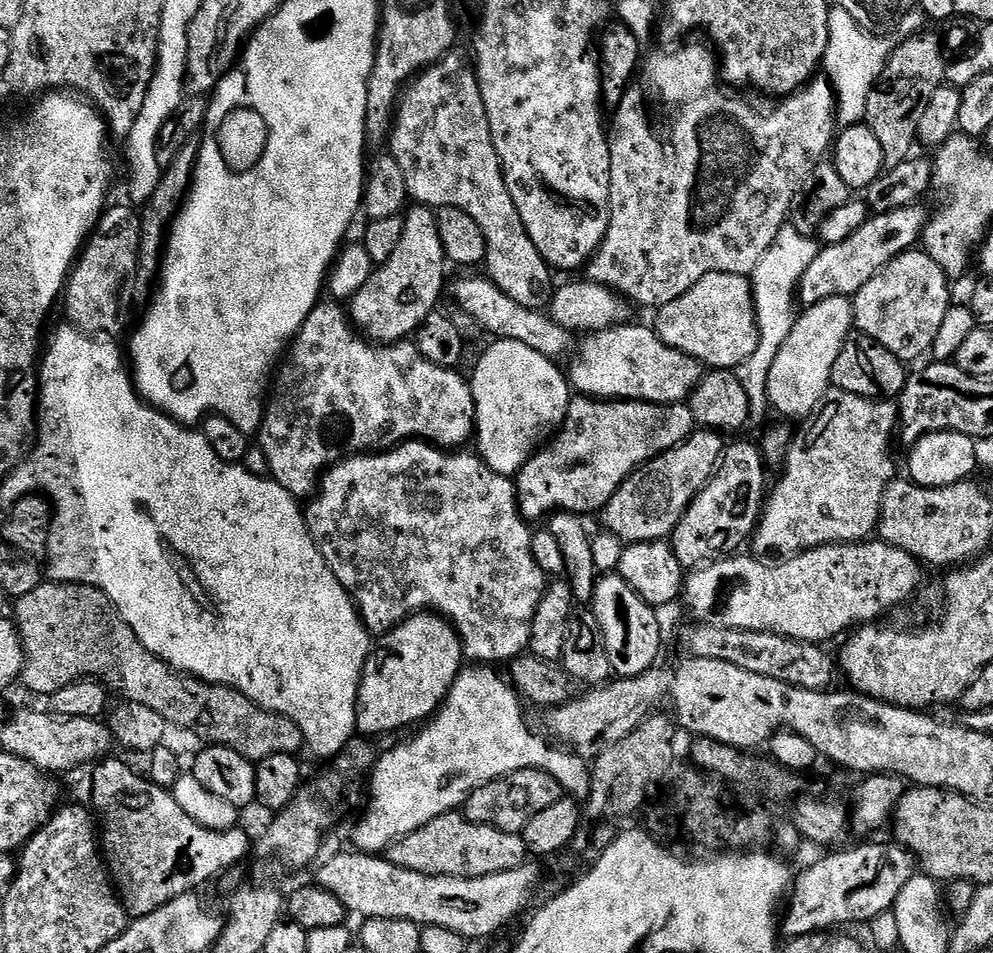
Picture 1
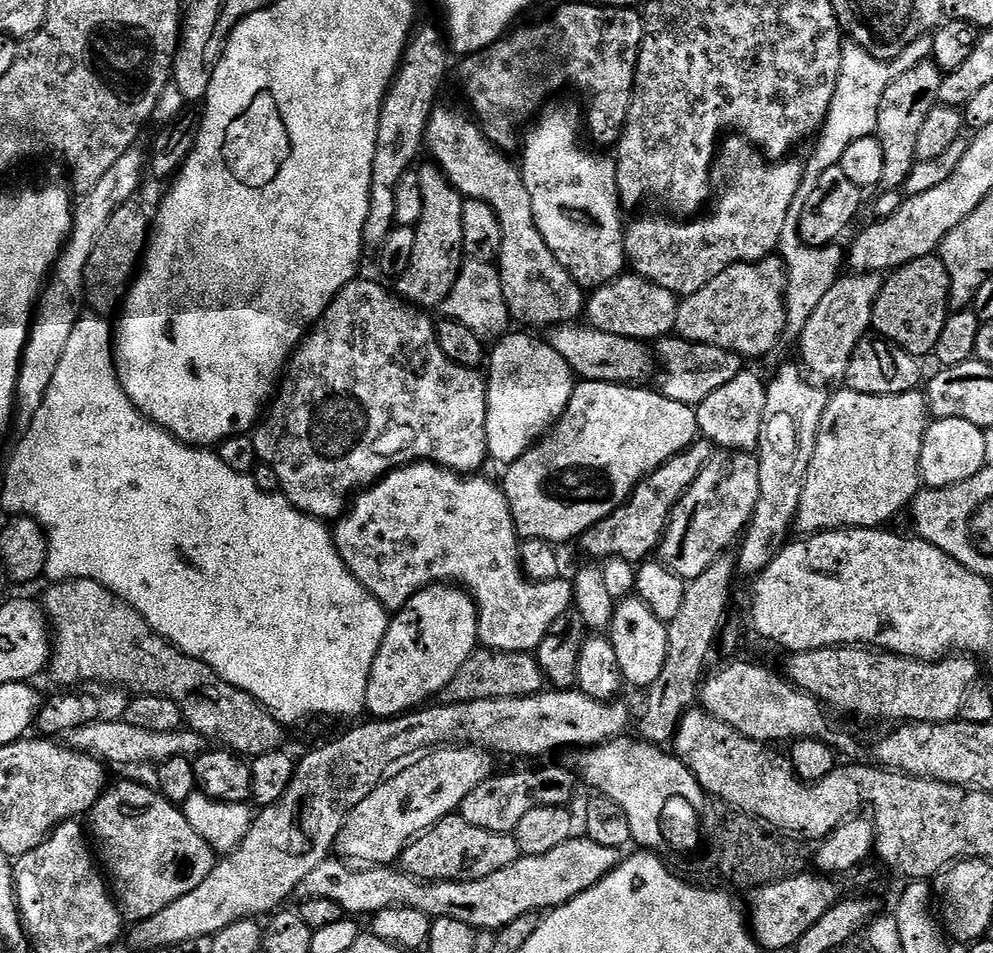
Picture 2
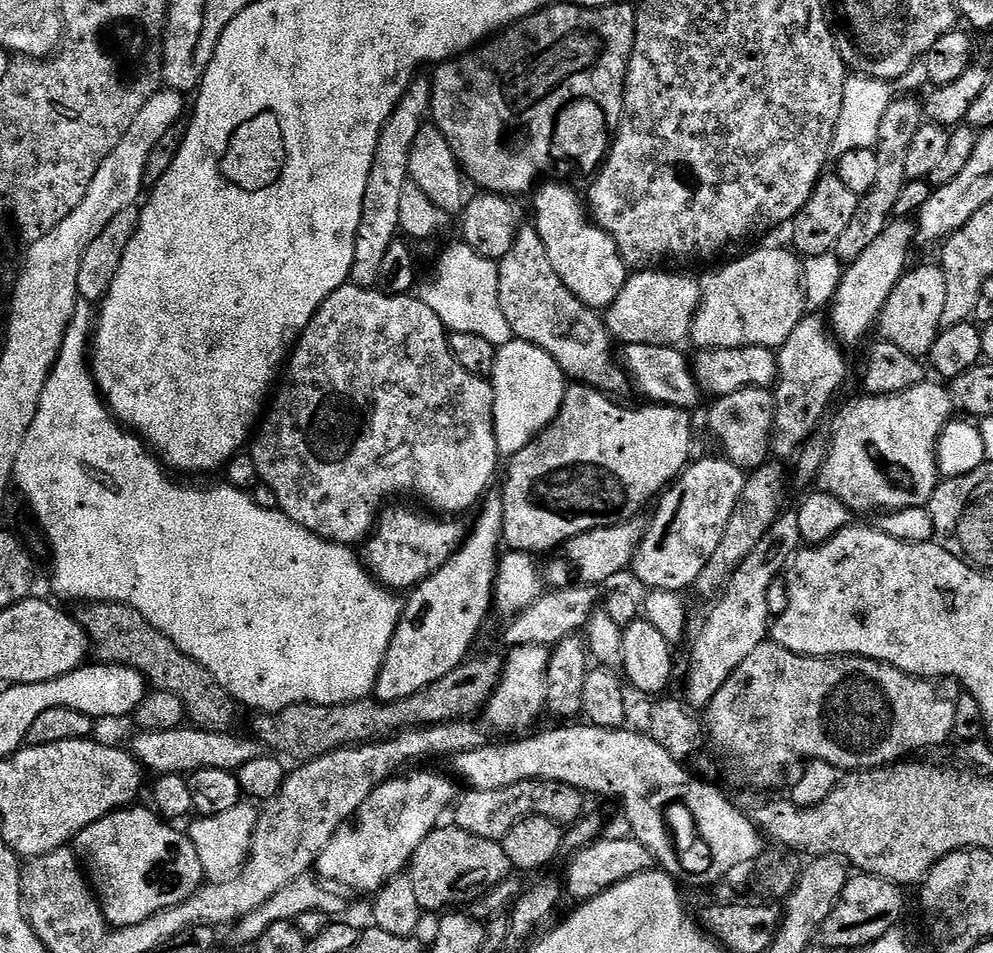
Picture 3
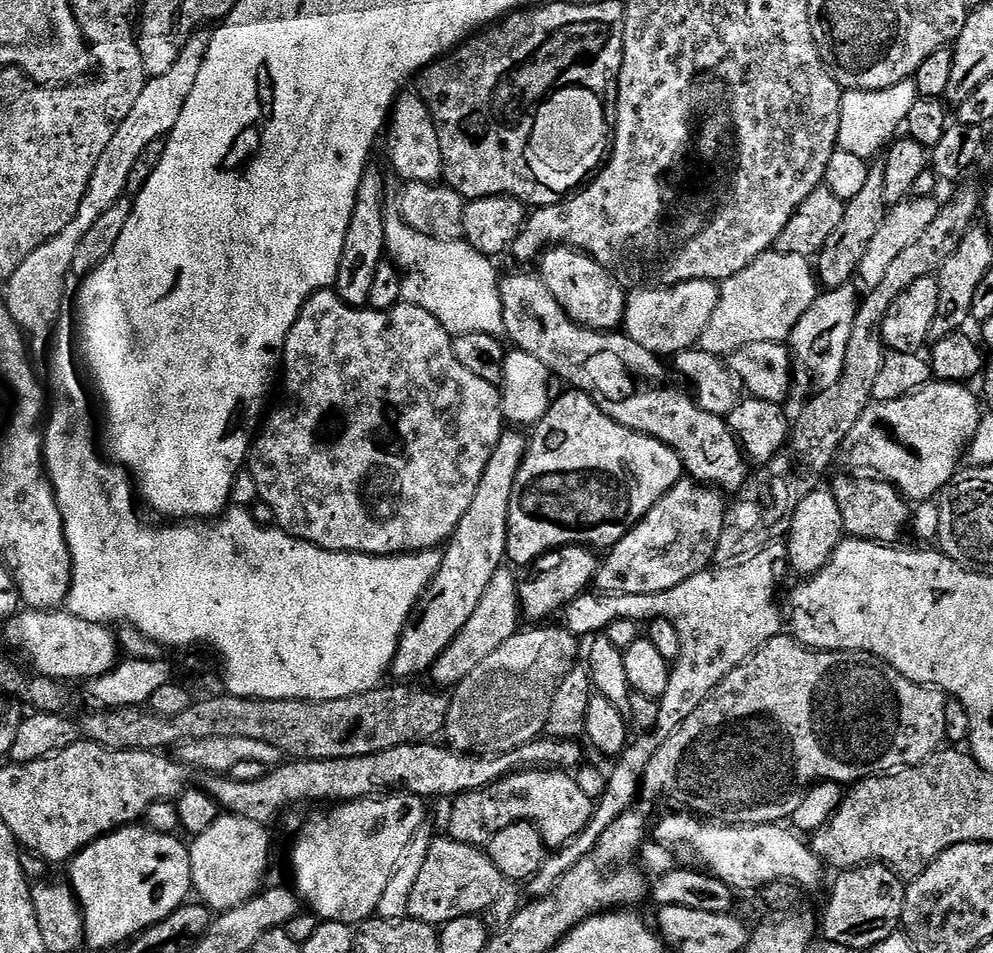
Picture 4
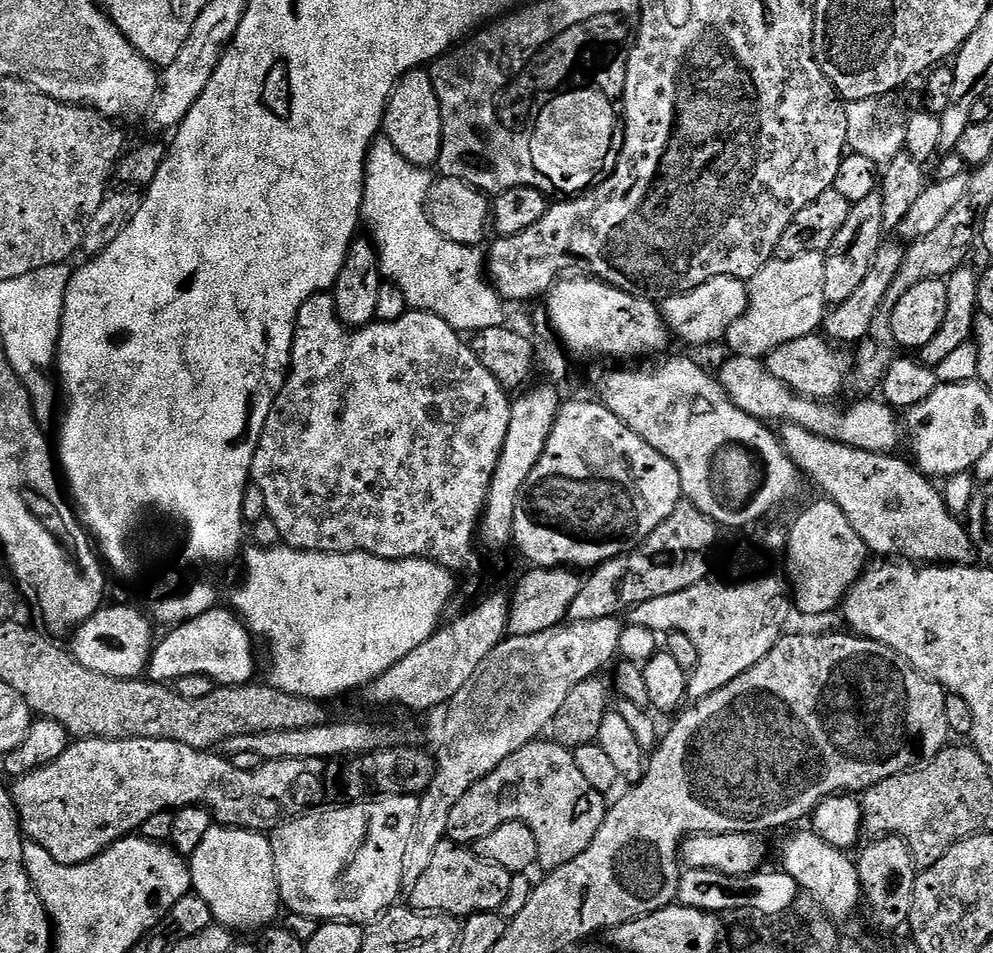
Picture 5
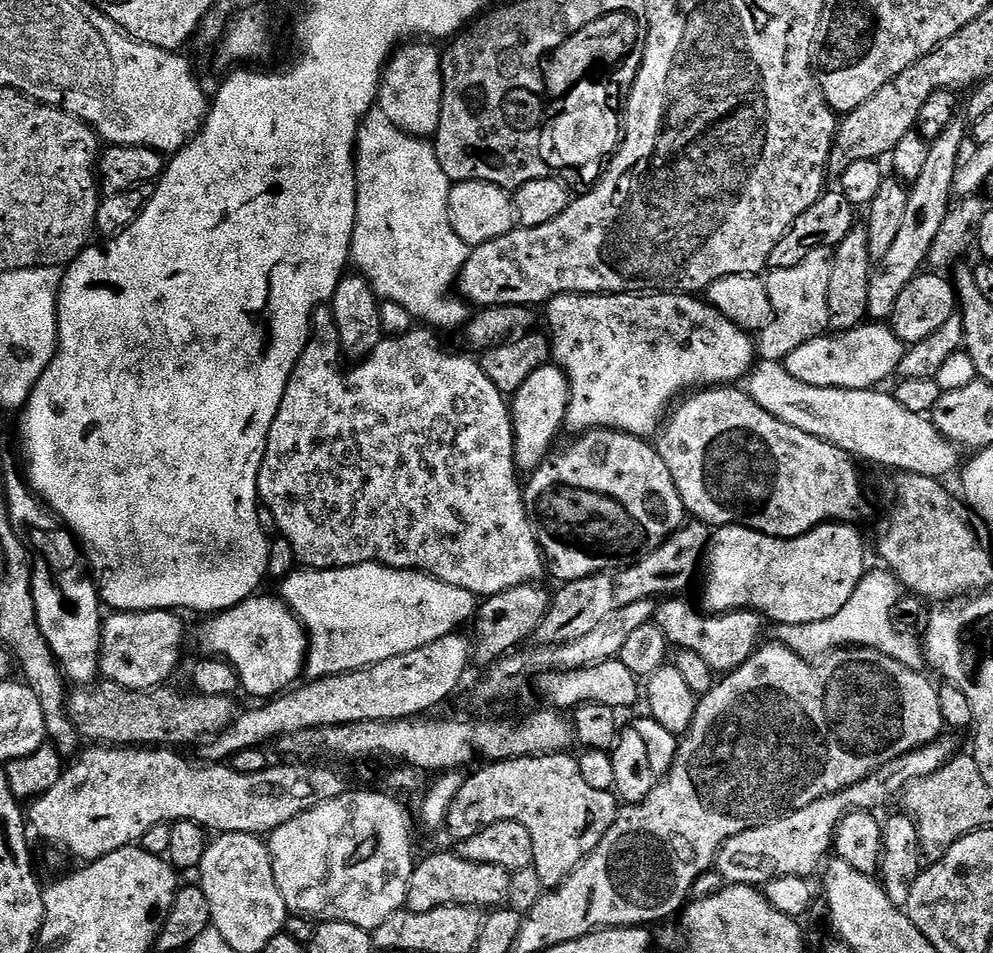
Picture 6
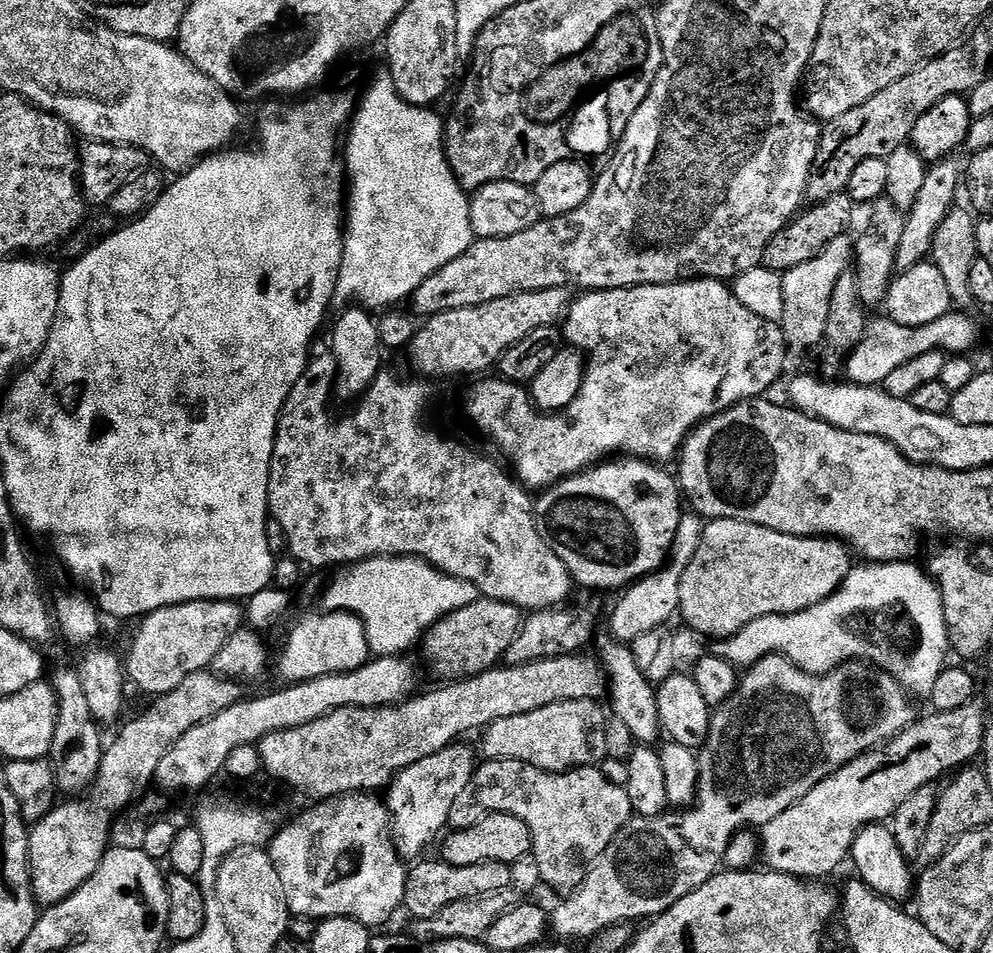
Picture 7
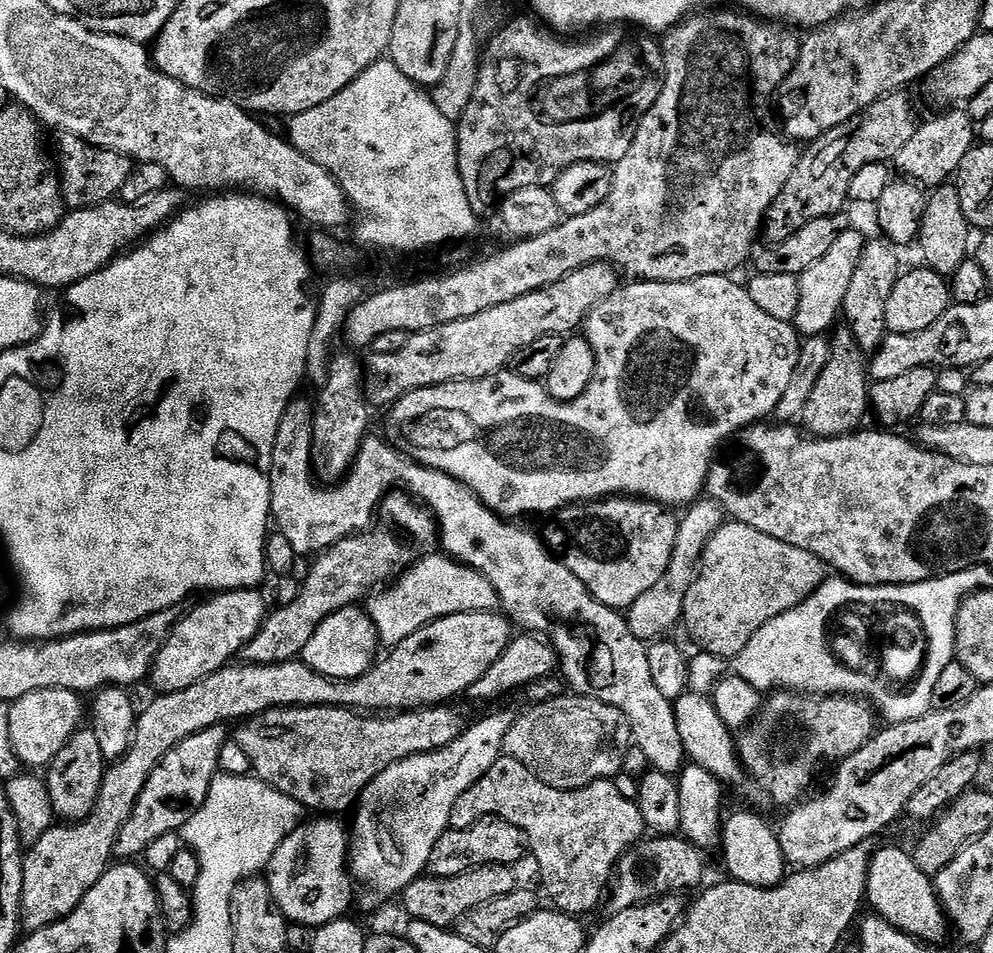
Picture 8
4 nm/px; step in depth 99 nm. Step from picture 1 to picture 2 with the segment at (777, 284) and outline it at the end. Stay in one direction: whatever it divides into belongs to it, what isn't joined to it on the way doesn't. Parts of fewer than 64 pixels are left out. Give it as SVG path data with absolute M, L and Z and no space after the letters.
M791 210L782 226L782 238L777 248L779 259L785 269L785 317L783 335L785 339L799 339L806 322L817 309L818 303L840 278L840 266L844 264L844 250L841 245L828 245L824 248L810 248L801 243L797 230L800 212Z

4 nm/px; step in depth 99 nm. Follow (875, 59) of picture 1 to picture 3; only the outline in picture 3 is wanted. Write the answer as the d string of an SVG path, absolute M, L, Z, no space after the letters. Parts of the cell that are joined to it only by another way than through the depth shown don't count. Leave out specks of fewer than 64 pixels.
M923 62L912 64L910 70L906 70L906 74L902 74L894 83L890 80L875 80L873 76L849 75L844 81L842 108L838 114L838 124L832 135L831 155L838 157L846 154L846 150L875 149L882 114L886 112L886 106L890 106L890 102L897 99L896 87L901 88L899 90L901 93L916 94L920 87L925 87L927 84L928 75Z

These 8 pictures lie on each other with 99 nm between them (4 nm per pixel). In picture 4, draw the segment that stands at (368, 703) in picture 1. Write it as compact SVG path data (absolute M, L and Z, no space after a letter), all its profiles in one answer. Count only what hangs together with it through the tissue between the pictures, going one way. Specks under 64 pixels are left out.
M505 431L504 437L498 442L486 468L486 474L482 474L482 482L478 482L478 494L474 494L474 502L470 502L470 510L462 514L462 522L458 522L455 534L443 549L440 569L433 578L431 586L424 592L424 598L420 601L418 611L415 613L414 622L409 623L404 629L404 635L400 637L400 646L390 669L393 677L412 678L408 676L420 676L423 672L425 675L432 669L434 662L438 662L440 655L456 641L466 622L470 622L470 614L478 610L478 602L482 602L482 594L486 594L486 586L490 586L494 574L505 563L508 554L510 502L514 494L518 470L522 466L524 455L528 453L529 437L523 436L520 432L523 431Z

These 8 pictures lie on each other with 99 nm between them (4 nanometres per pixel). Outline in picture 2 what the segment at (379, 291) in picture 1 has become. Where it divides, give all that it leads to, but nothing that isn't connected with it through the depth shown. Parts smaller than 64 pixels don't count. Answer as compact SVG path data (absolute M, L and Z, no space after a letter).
M427 163L419 165L420 173L414 177L419 189L419 220L414 225L413 254L405 272L394 284L399 299L420 310L439 309L456 285L462 264L462 206L465 202L465 197L448 183L435 163Z

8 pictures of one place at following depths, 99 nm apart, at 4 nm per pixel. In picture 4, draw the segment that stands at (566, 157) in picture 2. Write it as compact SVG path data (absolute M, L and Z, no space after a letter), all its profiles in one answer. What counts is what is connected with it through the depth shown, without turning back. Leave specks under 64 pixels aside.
M556 246L547 256L549 264L542 269L542 275L554 286L556 295L573 317L591 328L601 330L616 330L623 325L628 296L623 286L596 261L599 259L595 255L572 246Z

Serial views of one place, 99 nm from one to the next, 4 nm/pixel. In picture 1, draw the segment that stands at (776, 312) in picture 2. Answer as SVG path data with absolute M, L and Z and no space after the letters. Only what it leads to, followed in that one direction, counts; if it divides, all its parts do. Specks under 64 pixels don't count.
M706 274L682 298L655 313L654 327L660 340L712 370L735 370L758 349L755 298L748 276Z

